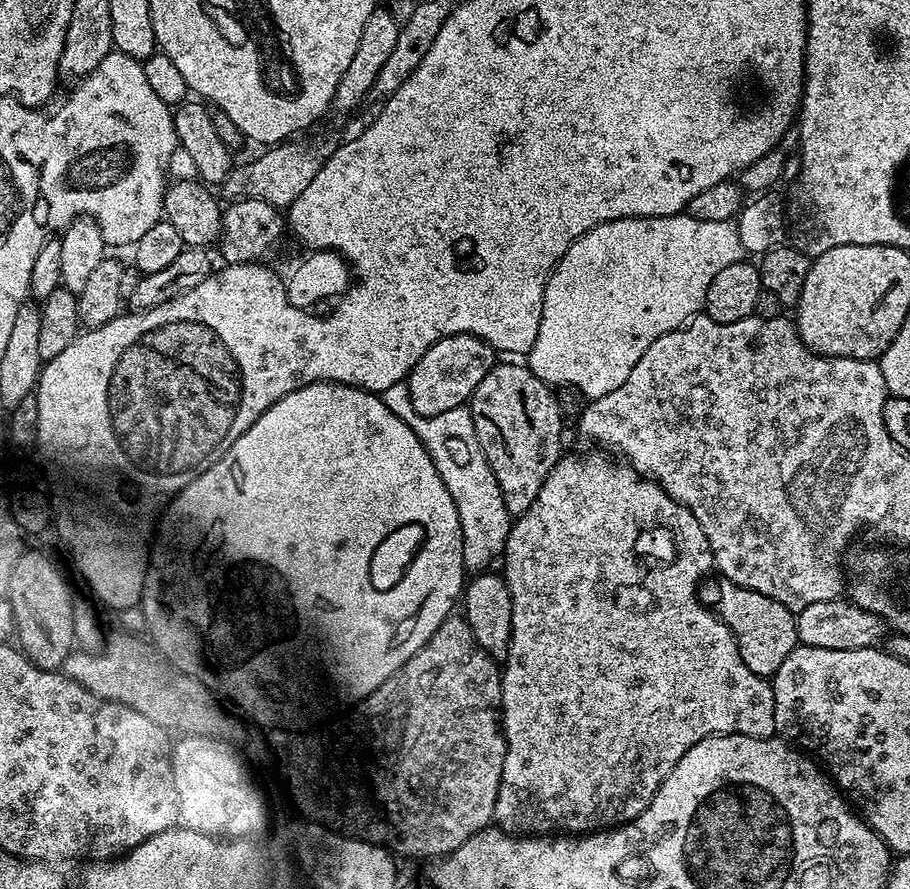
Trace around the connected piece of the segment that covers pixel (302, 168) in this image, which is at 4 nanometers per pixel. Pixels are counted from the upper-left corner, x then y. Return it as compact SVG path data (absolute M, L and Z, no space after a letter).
M304 134L299 138L289 138L275 146L269 147L261 154L257 160L252 160L249 164L237 163L232 169L232 173L225 178L222 191L228 195L228 198L247 198L253 196L259 200L265 200L274 205L275 208L287 210L294 202L294 198L298 198L298 194L302 194L302 190L306 190L306 186L310 186L314 174L318 174L318 170L322 170L322 166L332 157L334 150L338 146L337 141L327 140L324 136L308 136L312 134Z

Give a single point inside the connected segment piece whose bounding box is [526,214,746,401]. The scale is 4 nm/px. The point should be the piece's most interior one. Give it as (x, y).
(619, 287)

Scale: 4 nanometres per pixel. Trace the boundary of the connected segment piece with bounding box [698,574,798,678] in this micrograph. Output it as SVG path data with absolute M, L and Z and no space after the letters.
M719 574L701 579L698 595L700 601L736 635L738 654L742 654L742 662L746 662L754 674L765 678L775 676L778 666L782 666L798 646L797 617L791 608L782 606L782 602L774 602L774 598L758 594L758 590L746 590L746 586L738 586Z

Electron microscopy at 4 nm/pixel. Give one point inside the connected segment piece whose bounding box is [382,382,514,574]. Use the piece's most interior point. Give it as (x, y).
(451, 439)

